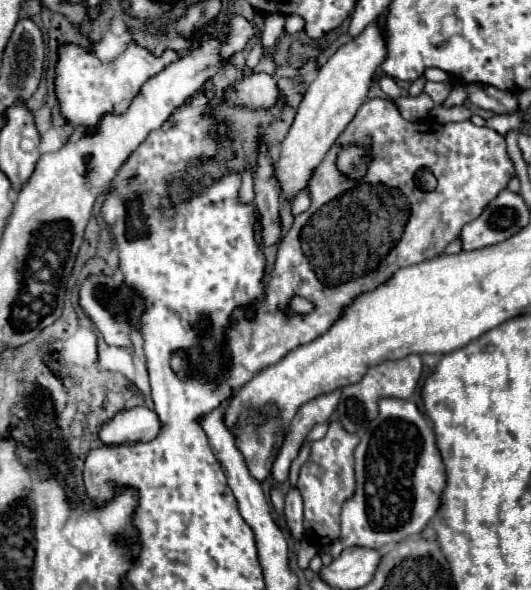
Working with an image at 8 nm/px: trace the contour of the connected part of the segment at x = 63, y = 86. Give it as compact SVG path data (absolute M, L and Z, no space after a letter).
M63 45L59 49L59 61L57 61L57 99L61 103L61 113L69 123L95 127L97 119L103 113L123 113L127 111L127 105L137 95L137 89L153 75L157 75L163 67L167 67L171 61L177 61L175 51L163 51L163 55L155 57L141 45L129 45L125 53L121 53L115 61L109 65L103 65L93 53L87 53L85 49L77 45Z

